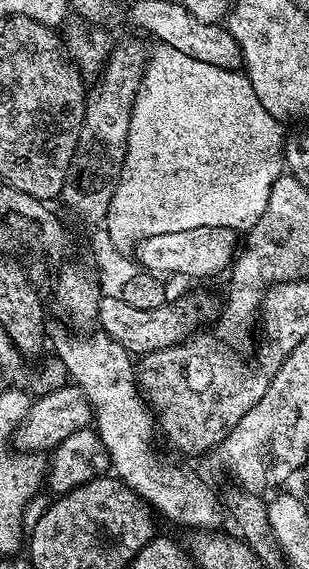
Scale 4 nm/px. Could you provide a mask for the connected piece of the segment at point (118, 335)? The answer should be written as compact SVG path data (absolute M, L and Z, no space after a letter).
M103 294L100 298L98 327L109 338L113 338L113 342L121 342L127 352L142 358L149 352L179 344L194 333L196 324L211 312L211 300L207 296L187 296L184 300L174 300L153 310L137 310L137 306L129 306L122 295Z

